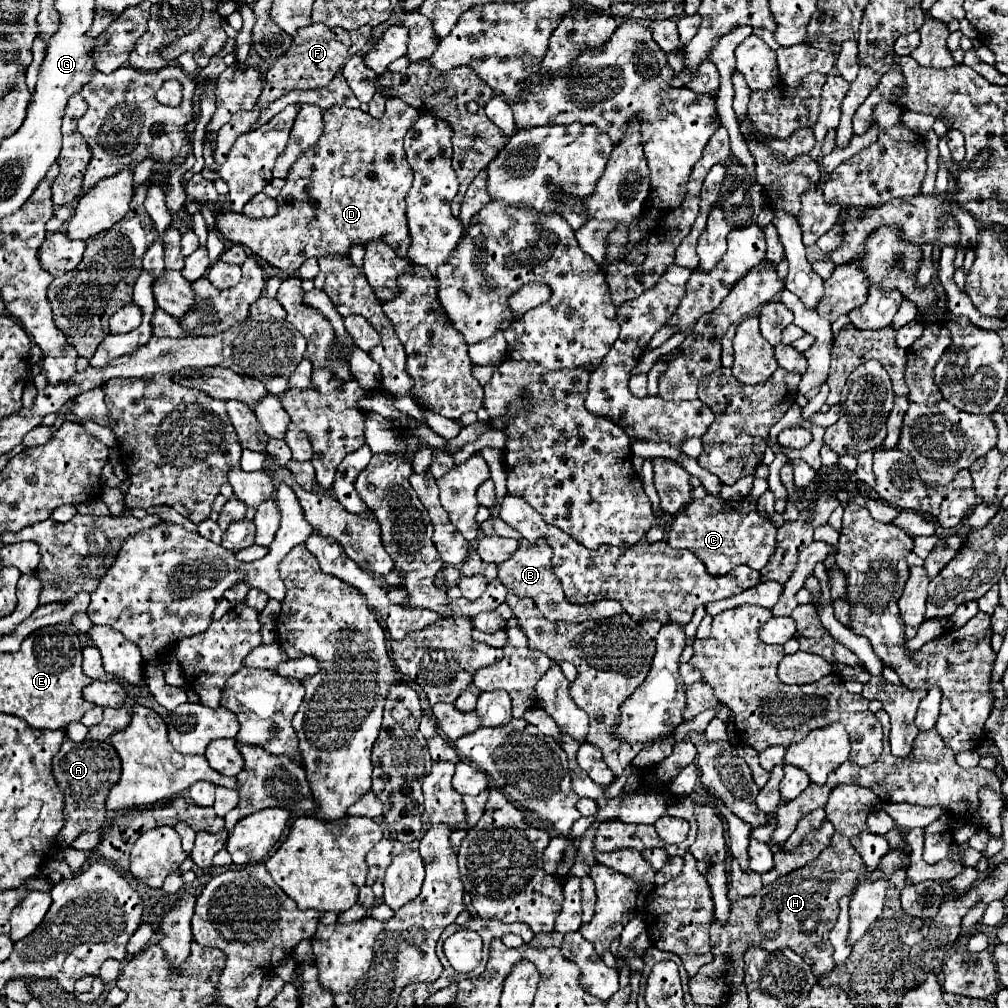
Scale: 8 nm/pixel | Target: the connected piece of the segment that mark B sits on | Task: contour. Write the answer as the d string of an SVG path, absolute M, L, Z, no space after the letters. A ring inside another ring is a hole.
M524 539L518 541L518 549L516 553L512 553L512 557L504 563L498 565L498 579L508 587L514 589L516 595L520 597L532 597L538 605L538 609L542 611L544 617L548 617L548 621L566 621L566 623L580 623L586 619L606 619L606 617L614 617L622 613L622 607L618 601L612 599L604 599L598 603L590 603L590 605L572 605L566 601L564 591L560 581L554 577L552 573L552 565L550 565L550 557L552 551L544 541L538 543L528 543Z

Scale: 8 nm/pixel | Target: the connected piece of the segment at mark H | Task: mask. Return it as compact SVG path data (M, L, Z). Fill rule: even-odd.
M842 833L832 835L832 843L820 853L820 857L806 867L800 867L768 887L762 887L754 897L746 897L742 901L732 903L730 919L724 925L714 921L710 925L710 941L714 961L704 965L700 973L690 979L690 995L698 1005L720 1007L728 1001L734 987L742 981L742 955L750 945L760 945L764 949L776 951L782 947L794 949L798 955L812 961L812 973L820 979L834 969L832 961L832 943L828 933L836 925L840 913L840 899L852 895L860 881L868 877L868 869L864 861L856 853L856 849L848 843ZM774 919L778 919L778 931L774 933Z

